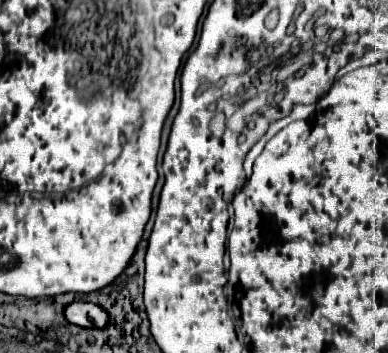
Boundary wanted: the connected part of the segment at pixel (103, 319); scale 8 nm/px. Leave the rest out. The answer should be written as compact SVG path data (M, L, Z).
M74 302L66 306L68 322L82 326L82 328L106 328L108 326L108 312L90 302Z

